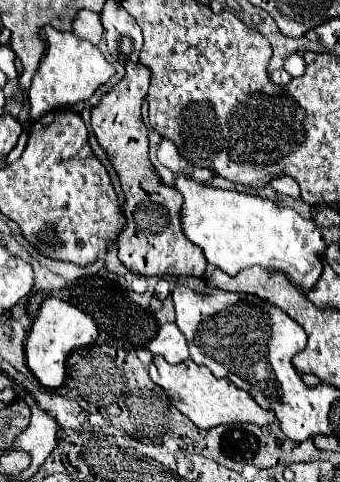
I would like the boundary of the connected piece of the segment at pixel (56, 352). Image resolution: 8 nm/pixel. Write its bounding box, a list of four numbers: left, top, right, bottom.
[25,298,97,388]

